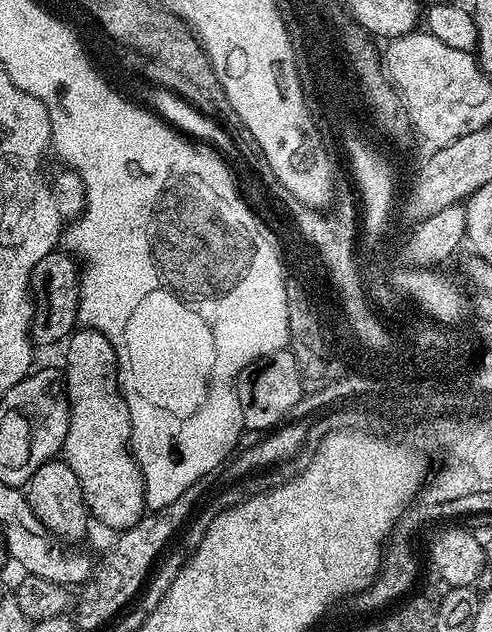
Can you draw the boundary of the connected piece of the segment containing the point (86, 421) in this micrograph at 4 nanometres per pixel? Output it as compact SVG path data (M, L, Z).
M77 328L67 338L68 350L64 353L62 364L62 380L64 392L68 399L70 411L70 427L66 431L66 439L62 450L62 459L78 475L78 483L82 483L84 504L88 512L96 517L108 529L123 531L138 523L145 516L144 476L140 473L140 465L132 453L132 424L130 423L130 407L126 407L126 399L120 390L120 380L116 370L116 352L96 329Z

